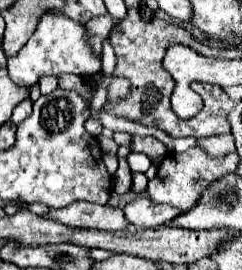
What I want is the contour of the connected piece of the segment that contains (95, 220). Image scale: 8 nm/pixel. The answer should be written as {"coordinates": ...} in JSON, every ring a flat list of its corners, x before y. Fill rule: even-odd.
{"coordinates":[[74,201,60,209,50,209,44,217,54,219,72,229,106,229,122,231,128,227,128,221,122,209,110,205,96,205,88,201]]}

